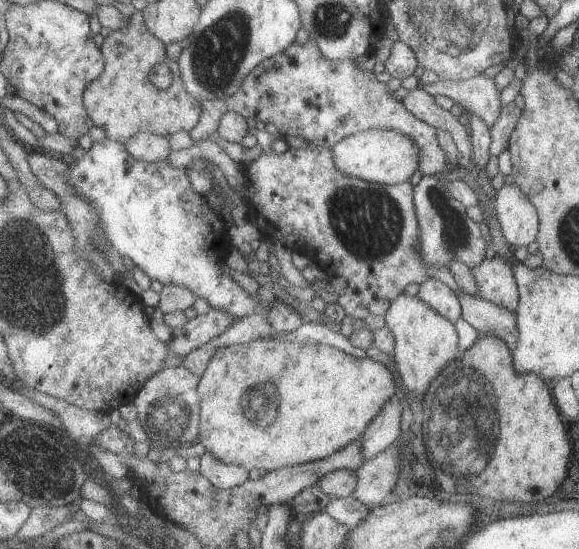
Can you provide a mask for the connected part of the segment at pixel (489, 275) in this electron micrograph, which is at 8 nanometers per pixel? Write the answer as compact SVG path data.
M499 254L472 267L479 297L515 312L519 307L518 285L510 263Z

